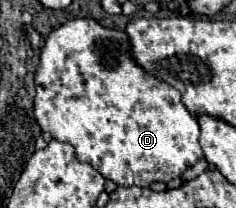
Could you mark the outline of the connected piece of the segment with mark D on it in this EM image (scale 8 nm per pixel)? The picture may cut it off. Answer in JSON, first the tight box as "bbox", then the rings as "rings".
{"bbox":[34,19,202,187],"rings":[[[74,19],[74,21],[68,21],[64,25],[60,25],[58,29],[54,29],[48,37],[46,37],[46,43],[42,47],[42,53],[40,53],[40,65],[38,65],[38,71],[36,71],[36,99],[34,99],[34,113],[36,113],[36,119],[40,123],[40,129],[42,131],[48,131],[52,135],[52,139],[58,139],[62,143],[70,143],[76,151],[76,157],[80,161],[86,161],[90,163],[104,179],[112,179],[116,185],[124,185],[124,187],[130,187],[130,185],[138,185],[138,187],[150,187],[152,183],[168,183],[176,177],[180,177],[188,167],[196,165],[198,159],[202,159],[202,149],[200,149],[200,143],[198,143],[198,137],[200,137],[200,127],[198,127],[198,121],[196,117],[192,117],[188,113],[188,109],[184,107],[182,99],[180,99],[180,93],[164,83],[164,81],[158,81],[156,77],[148,75],[142,67],[138,67],[134,63],[134,59],[130,57],[130,43],[128,43],[128,37],[124,31],[116,31],[116,29],[106,29],[102,25],[98,25],[94,19]]]}

